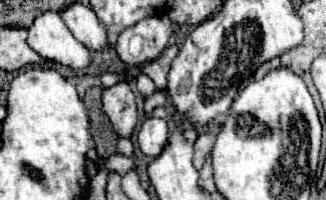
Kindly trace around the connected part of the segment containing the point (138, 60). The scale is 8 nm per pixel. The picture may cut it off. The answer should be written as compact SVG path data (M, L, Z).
M168 16L142 18L138 24L126 28L116 42L120 60L128 66L142 66L162 54L172 36L172 22Z

